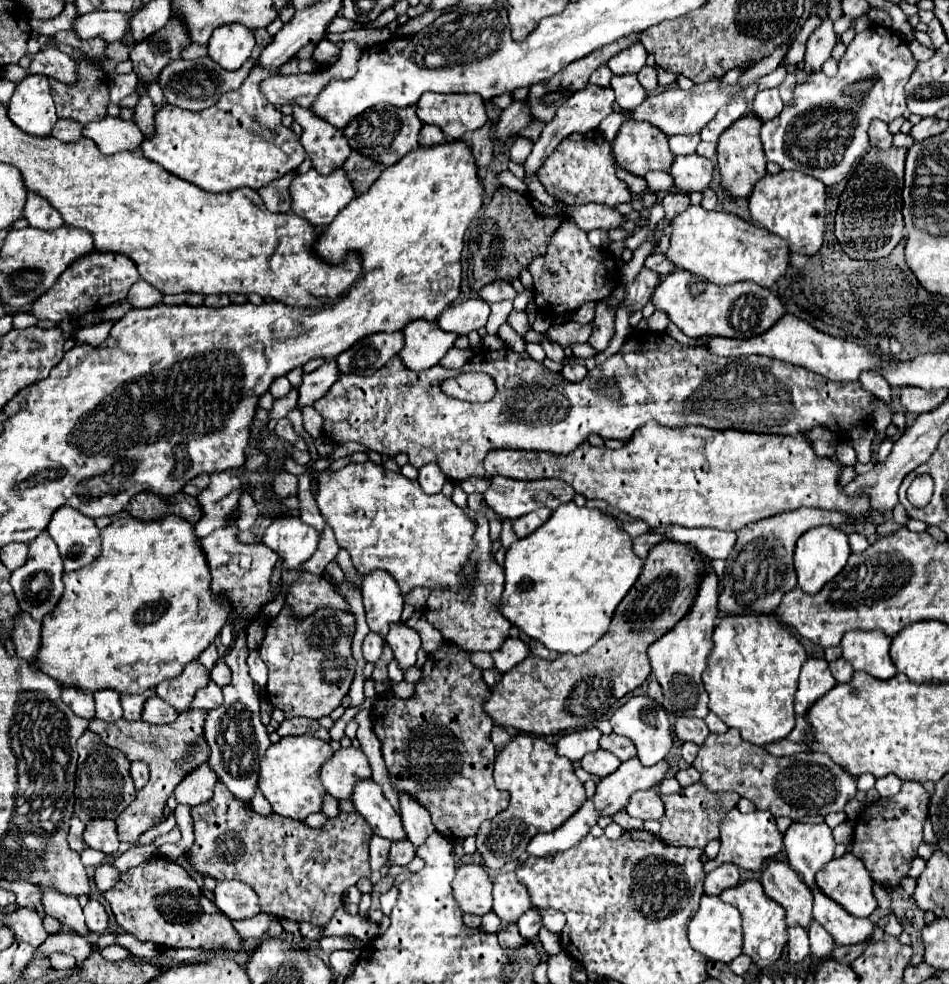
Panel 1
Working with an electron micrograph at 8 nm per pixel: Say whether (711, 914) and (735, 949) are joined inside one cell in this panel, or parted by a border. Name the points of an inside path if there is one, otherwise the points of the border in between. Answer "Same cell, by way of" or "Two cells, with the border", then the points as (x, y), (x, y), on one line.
Same cell, by way of (717, 937)

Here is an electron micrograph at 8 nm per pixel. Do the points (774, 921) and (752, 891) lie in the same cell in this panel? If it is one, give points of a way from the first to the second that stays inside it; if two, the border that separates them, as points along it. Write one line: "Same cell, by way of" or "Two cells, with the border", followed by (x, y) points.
Same cell, by way of (766, 929), (763, 911)

